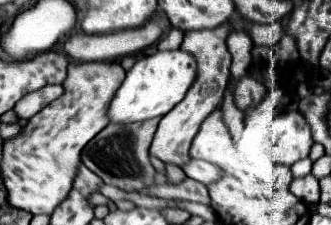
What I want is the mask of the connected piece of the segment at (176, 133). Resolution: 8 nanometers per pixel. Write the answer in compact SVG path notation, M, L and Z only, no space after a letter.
M230 21L214 27L214 29L198 29L198 31L188 31L184 33L184 41L182 41L182 49L190 51L196 61L198 61L198 77L192 83L190 91L186 93L186 97L166 115L162 117L158 131L154 135L152 141L152 155L158 157L164 163L174 163L178 167L184 167L190 161L190 145L194 135L200 129L200 123L220 105L220 101L224 99L224 91L228 85L228 65L232 63L232 57L228 53L226 47L226 37L230 35L232 25Z

